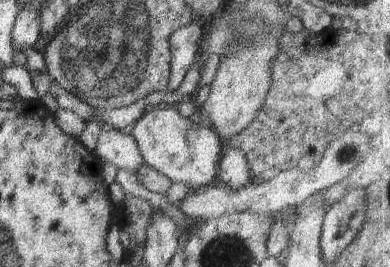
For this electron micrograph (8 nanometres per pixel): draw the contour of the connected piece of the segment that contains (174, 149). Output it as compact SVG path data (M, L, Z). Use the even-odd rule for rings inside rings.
M176 106L149 107L129 131L138 143L139 152L146 163L172 182L182 182L193 192L205 188L214 180L226 148L225 141L216 132L180 115Z

